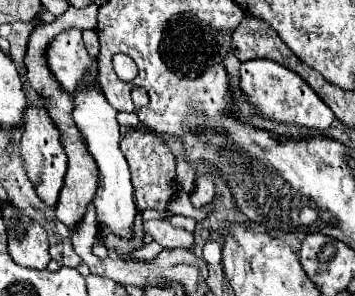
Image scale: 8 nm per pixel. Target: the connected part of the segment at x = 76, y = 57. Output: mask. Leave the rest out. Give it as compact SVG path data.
M68 28L60 32L46 50L48 66L64 90L74 94L84 82L96 82L96 58L92 58L82 42L82 30Z

